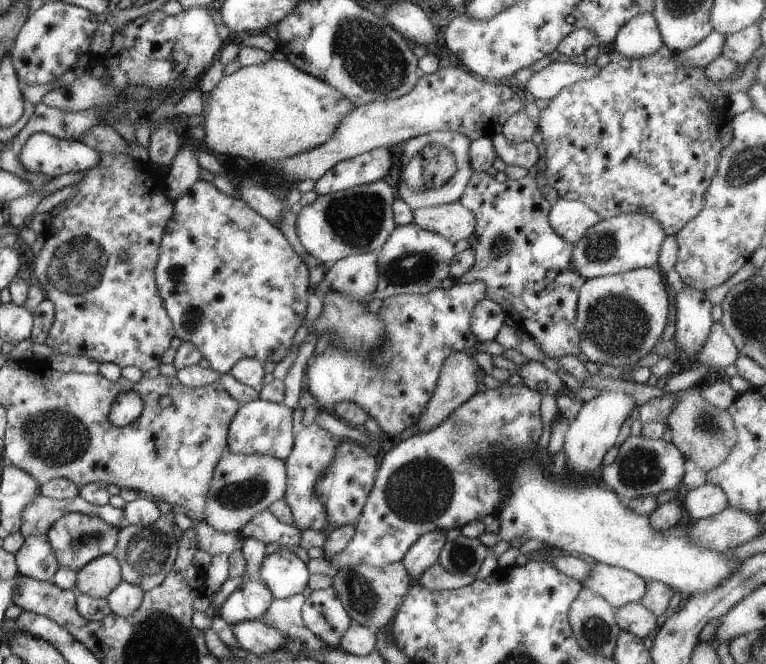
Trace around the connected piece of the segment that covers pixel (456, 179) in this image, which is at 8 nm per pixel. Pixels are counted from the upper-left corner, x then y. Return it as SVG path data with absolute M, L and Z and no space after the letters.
M432 131L407 140L404 144L402 158L400 158L403 168L400 174L399 197L404 199L412 210L459 201L472 173L474 173L468 156L471 142L466 135L452 131Z

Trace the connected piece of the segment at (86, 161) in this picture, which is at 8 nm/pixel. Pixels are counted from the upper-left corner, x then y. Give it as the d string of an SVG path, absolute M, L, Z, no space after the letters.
M34 133L21 150L26 170L56 178L69 172L88 170L100 162L99 152L87 144L59 139L46 133Z

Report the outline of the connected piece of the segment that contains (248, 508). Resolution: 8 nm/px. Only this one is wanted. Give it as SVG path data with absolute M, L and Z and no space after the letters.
M228 453L222 456L215 466L207 492L205 520L220 532L236 532L259 512L285 495L287 470L282 459L268 455L237 455Z

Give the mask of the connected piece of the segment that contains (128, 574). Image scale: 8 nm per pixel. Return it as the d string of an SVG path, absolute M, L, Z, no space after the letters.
M167 508L152 526L125 524L120 528L118 542L111 552L121 566L121 577L144 592L158 586L173 569L179 541L176 539L175 512Z

